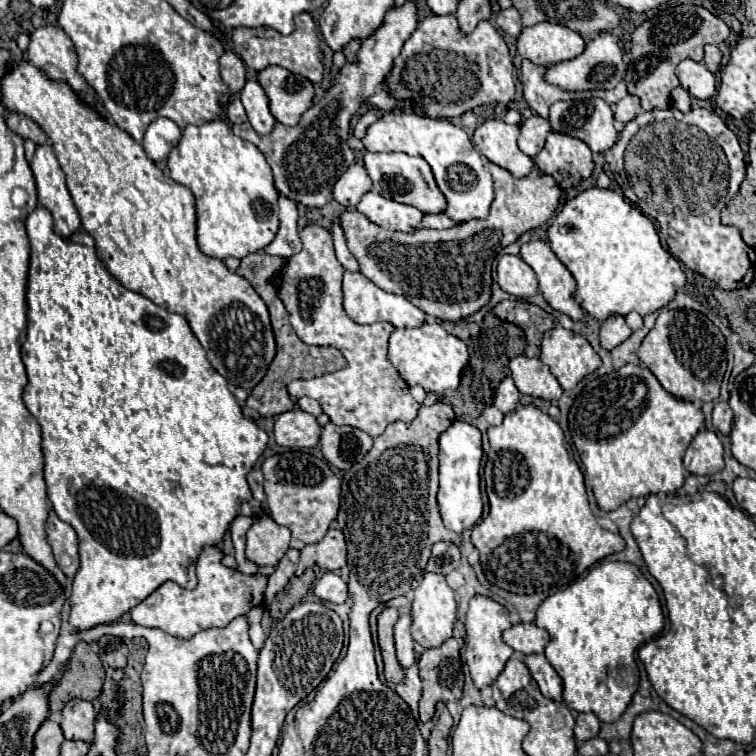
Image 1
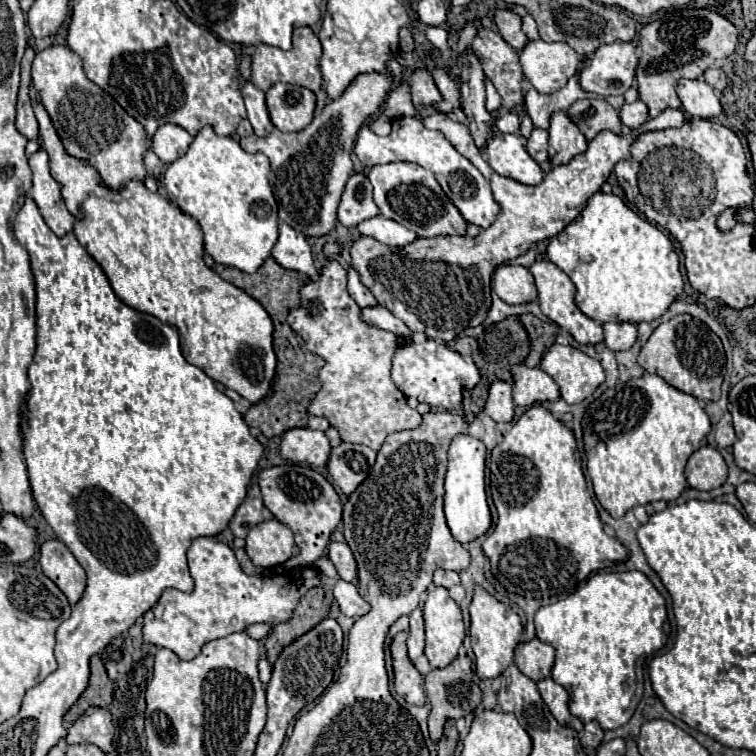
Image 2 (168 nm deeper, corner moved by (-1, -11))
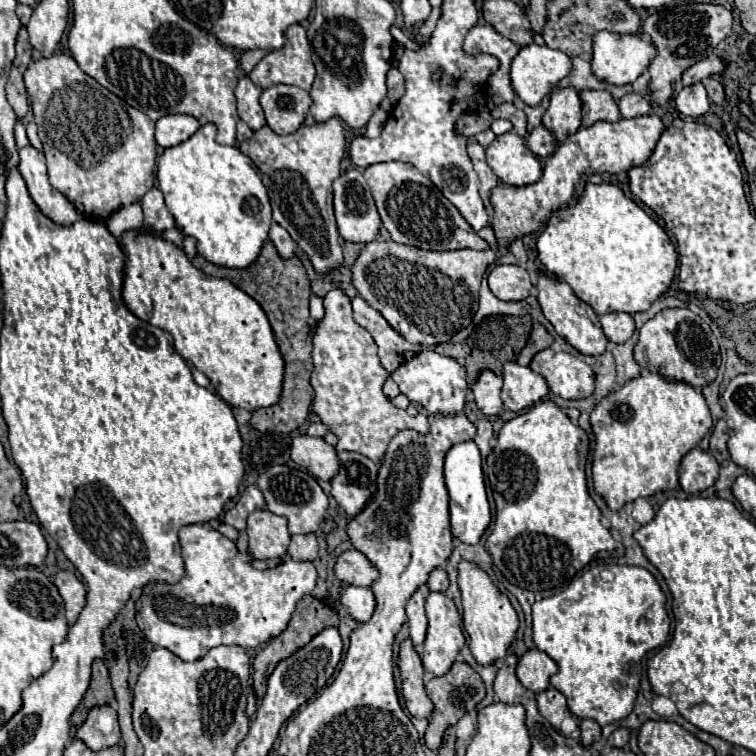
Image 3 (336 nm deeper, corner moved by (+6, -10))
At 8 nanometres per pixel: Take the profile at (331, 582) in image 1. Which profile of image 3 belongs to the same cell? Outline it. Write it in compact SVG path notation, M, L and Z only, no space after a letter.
M347 584L347 586L341 586L341 590L339 590L339 604L357 622L367 622L373 614L375 598L369 588L359 588L359 586Z

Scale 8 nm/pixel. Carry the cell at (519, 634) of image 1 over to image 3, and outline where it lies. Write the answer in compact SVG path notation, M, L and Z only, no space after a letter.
M537 648L527 650L517 662L519 682L533 692L545 690L549 686L549 676L555 672L557 672L557 664Z

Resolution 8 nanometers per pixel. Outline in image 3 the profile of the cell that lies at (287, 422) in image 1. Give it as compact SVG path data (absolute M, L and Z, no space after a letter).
M305 434L293 438L291 460L305 466L315 478L323 478L323 480L331 480L339 470L335 448L317 436Z

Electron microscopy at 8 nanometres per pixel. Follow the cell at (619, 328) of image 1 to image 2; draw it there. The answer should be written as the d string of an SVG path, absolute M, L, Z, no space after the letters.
M610 321L604 323L604 343L610 351L624 351L630 349L638 337L638 329L634 323L626 321Z

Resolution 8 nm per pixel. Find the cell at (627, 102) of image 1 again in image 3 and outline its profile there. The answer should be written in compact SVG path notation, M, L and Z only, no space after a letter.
M635 92L623 96L617 104L619 104L619 112L621 112L623 118L635 118L635 116L643 116L643 114L651 112L649 98L635 94Z

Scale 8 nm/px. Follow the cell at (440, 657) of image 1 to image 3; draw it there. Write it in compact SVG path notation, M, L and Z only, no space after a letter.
M455 662L447 674L431 678L425 684L425 690L435 706L431 720L429 720L429 726L427 726L427 732L425 732L425 744L427 744L427 748L437 750L441 746L441 738L443 738L445 728L451 724L457 724L457 720L463 714L467 714L469 706L475 708L485 698L485 684L483 684L481 676L467 662Z

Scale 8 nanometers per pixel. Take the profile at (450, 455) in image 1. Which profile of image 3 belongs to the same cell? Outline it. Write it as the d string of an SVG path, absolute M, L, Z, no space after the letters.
M473 440L453 444L445 456L445 486L449 490L449 514L451 514L451 534L465 542L477 544L483 536L485 528L491 522L491 512L485 494L483 470L481 470L481 456L479 448Z

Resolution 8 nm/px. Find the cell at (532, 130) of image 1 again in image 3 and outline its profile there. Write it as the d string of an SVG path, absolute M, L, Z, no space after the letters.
M543 126L535 128L535 130L527 136L525 144L527 144L527 148L529 148L535 156L539 156L539 158L547 158L547 156L553 154L555 148L557 148L555 138L553 138L553 136L549 134L549 130L543 128Z

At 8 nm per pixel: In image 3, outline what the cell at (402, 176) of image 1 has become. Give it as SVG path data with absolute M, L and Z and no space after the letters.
M381 162L365 168L365 180L371 186L381 222L395 242L421 250L485 250L487 242L465 222L459 210L441 194L441 190L415 166L405 162Z

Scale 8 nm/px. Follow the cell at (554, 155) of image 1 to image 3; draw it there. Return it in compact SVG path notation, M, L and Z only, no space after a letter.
M559 88L551 94L551 104L543 114L543 126L551 130L557 144L581 128L581 100L573 88Z

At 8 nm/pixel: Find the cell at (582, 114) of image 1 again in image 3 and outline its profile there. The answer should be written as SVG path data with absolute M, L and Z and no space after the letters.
M583 90L579 92L583 102L583 126L593 126L595 122L617 122L621 120L617 102L605 90Z

